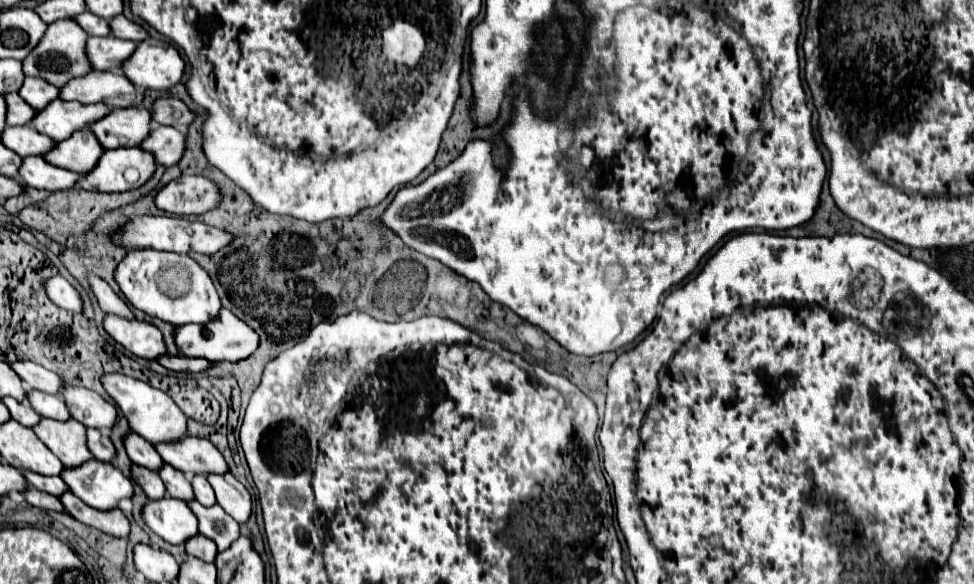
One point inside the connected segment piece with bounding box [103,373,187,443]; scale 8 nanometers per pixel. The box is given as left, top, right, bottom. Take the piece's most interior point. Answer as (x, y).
(152, 414)

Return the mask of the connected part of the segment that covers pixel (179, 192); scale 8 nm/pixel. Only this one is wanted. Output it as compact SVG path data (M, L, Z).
M185 175L165 185L155 203L159 209L175 215L203 215L221 205L223 193L217 183L203 175Z

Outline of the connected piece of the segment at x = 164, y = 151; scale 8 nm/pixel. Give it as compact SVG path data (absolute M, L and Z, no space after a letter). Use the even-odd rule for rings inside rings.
M157 125L151 131L149 139L145 139L145 143L141 143L139 147L145 151L153 151L159 165L171 167L173 163L181 161L185 153L185 143L187 143L187 131L181 133L175 127Z

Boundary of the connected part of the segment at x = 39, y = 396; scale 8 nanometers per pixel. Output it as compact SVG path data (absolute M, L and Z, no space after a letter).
M29 391L27 399L29 399L31 407L33 407L41 417L57 419L57 421L67 421L67 419L71 417L65 401L59 399L59 397L55 397L55 395L41 393L41 391Z

